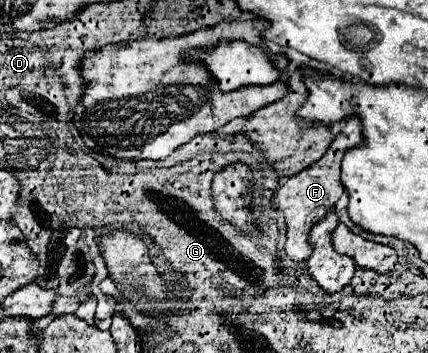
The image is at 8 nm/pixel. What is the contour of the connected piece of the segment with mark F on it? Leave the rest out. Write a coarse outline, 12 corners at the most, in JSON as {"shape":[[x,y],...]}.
{"shape":[[350,117],[332,147],[286,179],[272,207],[286,219],[284,251],[308,261],[310,229],[342,197],[340,161],[362,143]]}

